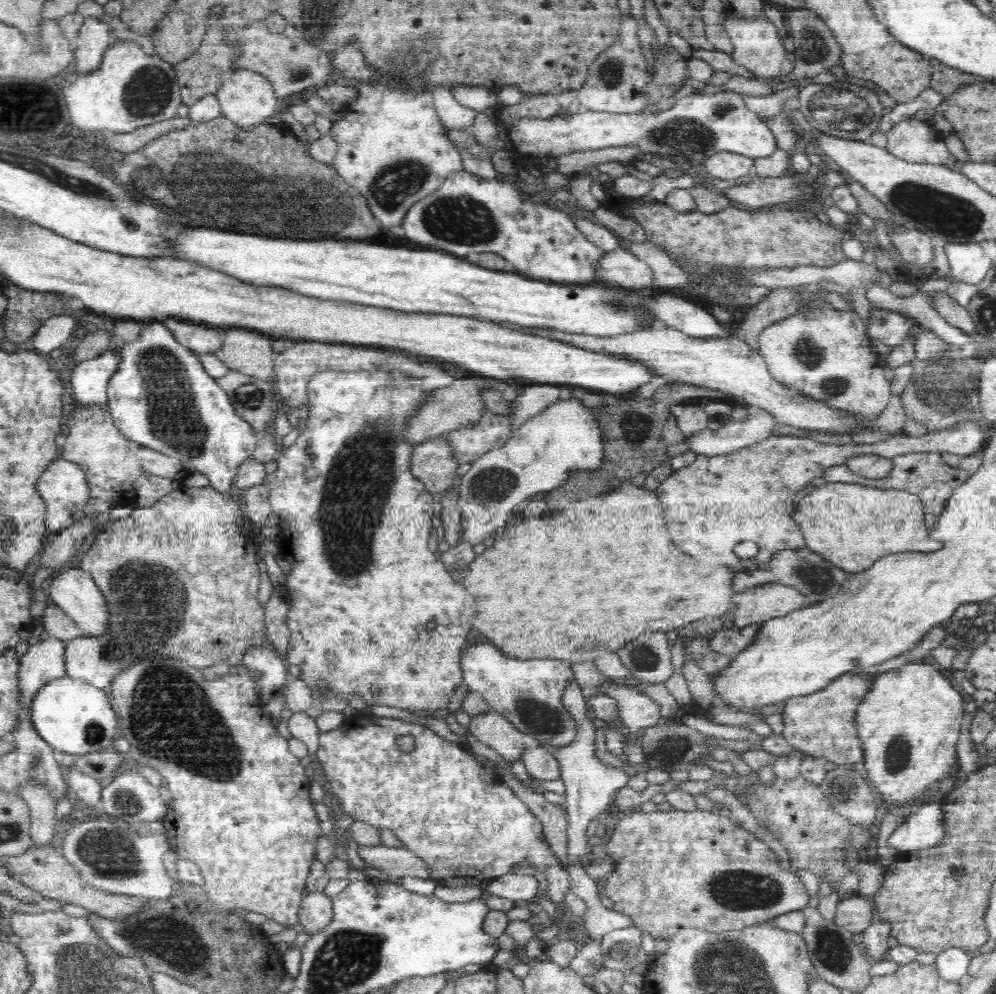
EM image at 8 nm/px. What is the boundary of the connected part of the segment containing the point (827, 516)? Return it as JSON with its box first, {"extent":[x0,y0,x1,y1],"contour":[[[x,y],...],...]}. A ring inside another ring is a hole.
{"extent":[793,483,944,573],"contour":[[[825,483],[807,494],[793,514],[794,523],[800,527],[806,547],[824,556],[834,566],[848,573],[857,573],[870,568],[878,558],[894,552],[934,552],[944,546],[930,537],[930,530],[924,521],[924,505],[918,496],[905,490],[882,490],[862,484]]]}

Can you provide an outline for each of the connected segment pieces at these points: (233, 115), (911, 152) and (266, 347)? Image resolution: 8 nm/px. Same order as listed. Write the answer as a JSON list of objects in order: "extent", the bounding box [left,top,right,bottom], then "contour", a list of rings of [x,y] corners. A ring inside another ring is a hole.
[{"extent":[216,69,280,130],"contour":[[[244,69],[232,71],[230,78],[217,90],[216,98],[220,101],[220,108],[226,118],[246,130],[260,123],[275,121],[280,103],[279,98],[274,95],[272,83],[266,77]]]},{"extent":[886,116,952,166],"contour":[[[913,116],[897,122],[886,132],[886,137],[887,152],[904,161],[945,166],[952,160],[944,137],[930,123]]]},{"extent":[216,327,274,380],"contour":[[[238,327],[224,330],[224,335],[224,342],[216,356],[229,366],[229,370],[236,370],[260,380],[274,379],[274,338]]]}]

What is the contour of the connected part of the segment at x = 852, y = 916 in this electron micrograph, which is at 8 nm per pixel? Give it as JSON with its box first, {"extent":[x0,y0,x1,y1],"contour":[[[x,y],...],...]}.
{"extent":[834,895,875,934],"contour":[[[854,895],[839,899],[835,915],[834,922],[837,926],[844,926],[853,934],[863,934],[864,929],[872,925],[875,910],[866,898]]]}

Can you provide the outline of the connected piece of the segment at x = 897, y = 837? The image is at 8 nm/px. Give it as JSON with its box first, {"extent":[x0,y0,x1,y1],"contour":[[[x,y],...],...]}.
{"extent":[887,800,946,854],"contour":[[[946,800],[926,803],[911,812],[907,819],[900,820],[898,827],[887,840],[887,844],[896,850],[907,852],[909,854],[920,854],[928,848],[940,846],[942,839],[945,837],[944,832],[944,813]]]}

